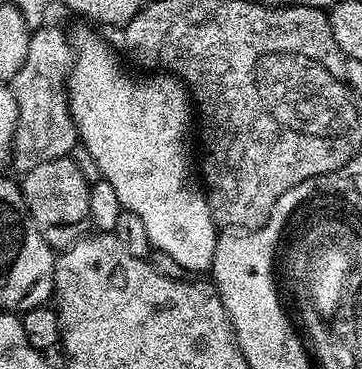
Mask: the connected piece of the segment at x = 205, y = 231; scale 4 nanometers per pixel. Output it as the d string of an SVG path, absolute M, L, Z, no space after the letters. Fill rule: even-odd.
M78 28L68 36L72 49L72 63L70 65L70 74L66 77L66 97L70 103L70 113L74 119L74 124L78 128L78 138L81 147L86 147L88 155L94 159L94 164L98 167L97 175L103 180L107 180L112 186L112 190L116 190L116 198L120 198L123 209L125 211L136 214L136 218L140 218L140 222L144 222L144 226L148 230L148 238L150 239L151 249L163 252L171 256L175 262L180 262L180 266L187 274L194 272L211 271L216 253L219 251L218 244L219 229L214 223L210 207L208 206L207 191L199 177L196 175L196 140L190 137L190 131L196 128L196 112L192 107L192 97L185 84L178 79L177 76L169 74L138 74L142 76L133 76L128 69L122 65L123 57L110 49L110 44L102 36L97 36L94 32L89 32L86 28Z

